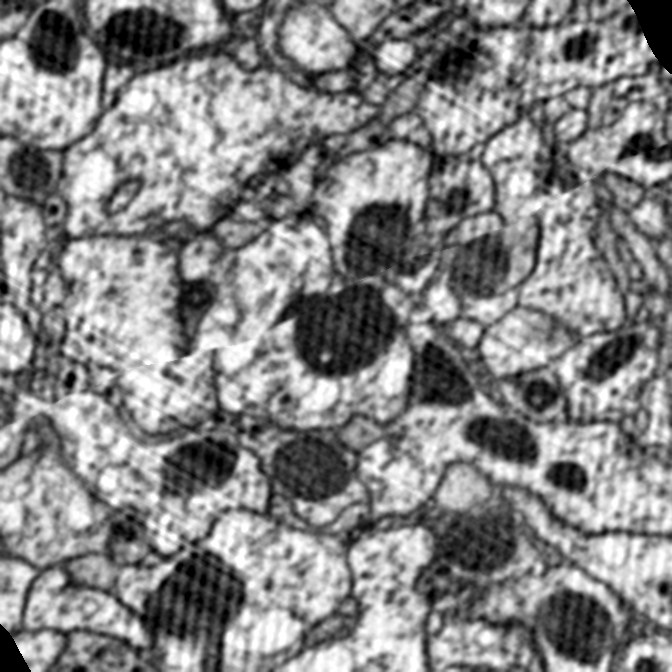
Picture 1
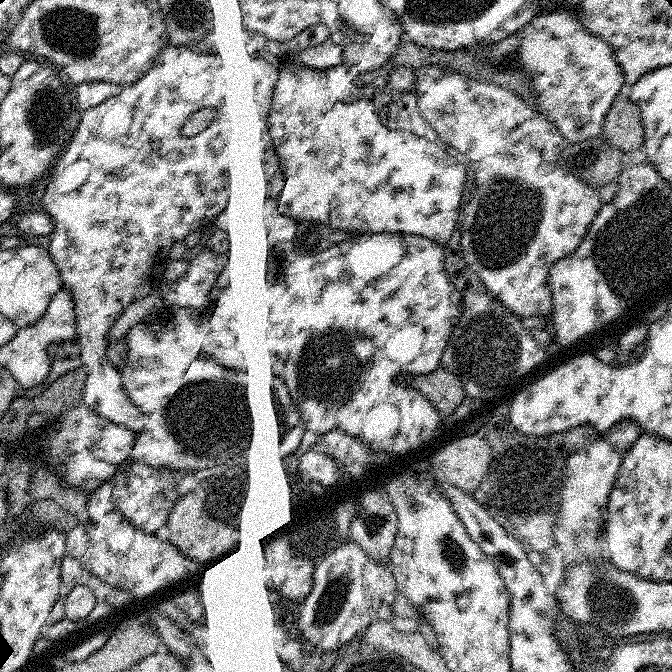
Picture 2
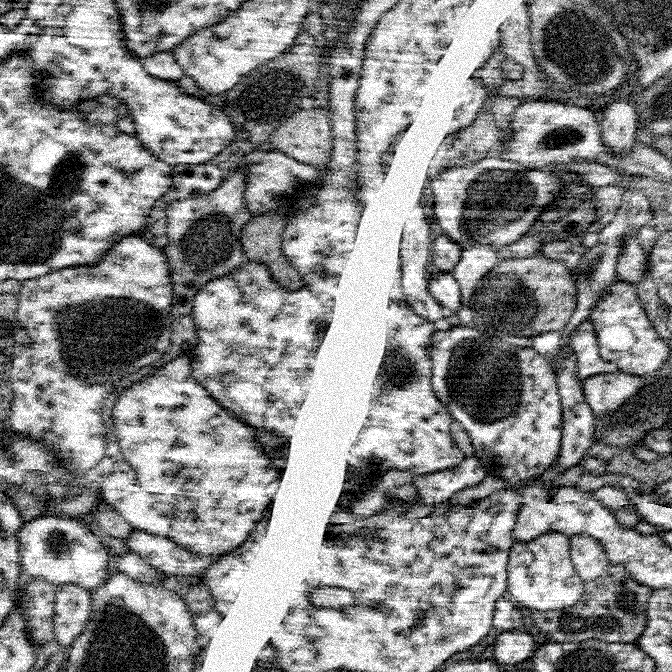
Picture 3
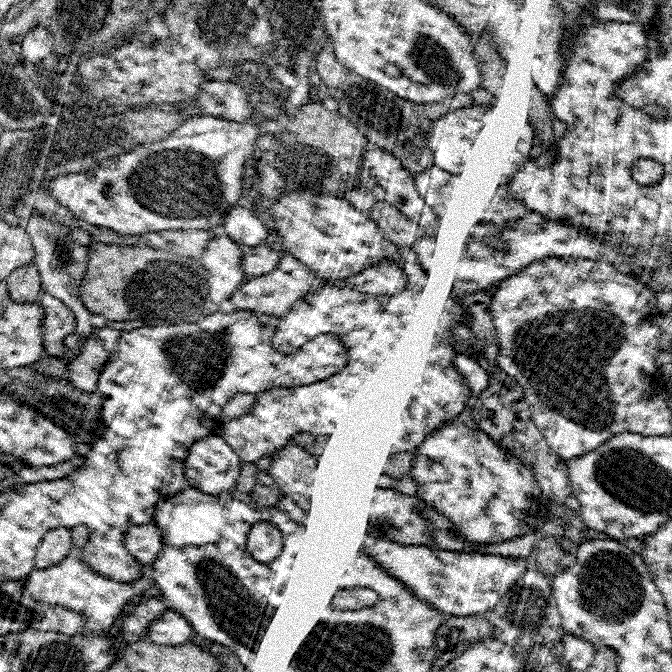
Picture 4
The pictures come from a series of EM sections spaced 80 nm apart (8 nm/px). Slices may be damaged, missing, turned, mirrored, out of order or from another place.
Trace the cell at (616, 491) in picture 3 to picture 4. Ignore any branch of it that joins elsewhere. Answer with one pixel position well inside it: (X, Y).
(165, 388)

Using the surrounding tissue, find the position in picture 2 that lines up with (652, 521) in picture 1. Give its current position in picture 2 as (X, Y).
(500, 657)

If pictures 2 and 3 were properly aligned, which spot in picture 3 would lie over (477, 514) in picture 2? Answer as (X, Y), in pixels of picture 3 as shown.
(333, 92)

